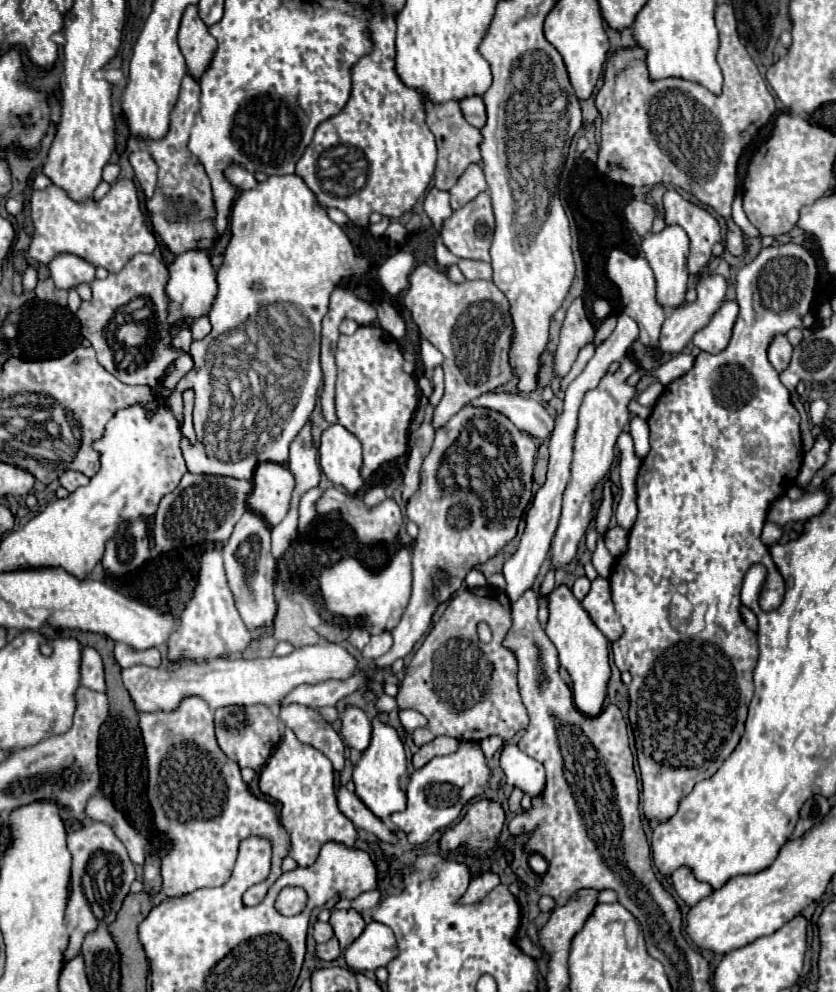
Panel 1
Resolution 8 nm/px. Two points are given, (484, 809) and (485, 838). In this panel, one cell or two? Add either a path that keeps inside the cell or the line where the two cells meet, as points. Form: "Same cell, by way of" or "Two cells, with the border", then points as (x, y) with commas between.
Same cell, by way of (483, 824)

